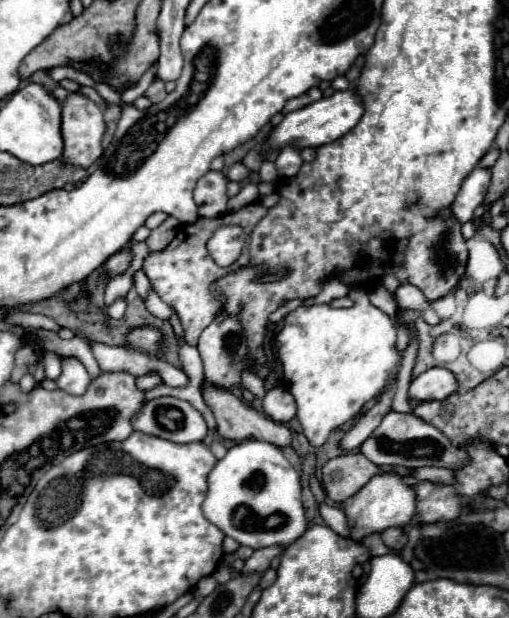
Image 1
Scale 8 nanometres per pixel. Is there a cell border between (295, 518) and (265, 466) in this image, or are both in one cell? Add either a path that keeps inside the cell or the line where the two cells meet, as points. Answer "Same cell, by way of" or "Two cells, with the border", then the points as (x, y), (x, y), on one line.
Same cell, by way of (285, 490)

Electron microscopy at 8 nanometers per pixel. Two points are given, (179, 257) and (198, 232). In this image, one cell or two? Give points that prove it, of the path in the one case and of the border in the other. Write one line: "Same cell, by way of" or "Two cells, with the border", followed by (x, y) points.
Same cell, by way of (186, 255)

